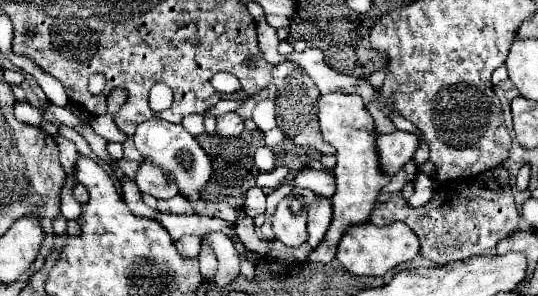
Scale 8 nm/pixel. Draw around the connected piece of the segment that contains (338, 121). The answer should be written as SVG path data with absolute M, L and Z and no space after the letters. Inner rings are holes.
M332 91L328 95L322 95L318 101L318 119L320 119L320 129L322 137L326 143L336 147L336 159L338 165L334 169L336 177L336 193L332 197L332 207L334 207L334 217L330 223L328 233L324 235L324 241L312 253L308 255L308 261L312 263L328 263L336 257L336 247L340 237L350 225L364 223L368 221L376 197L380 189L390 181L390 177L380 169L380 157L378 157L378 147L376 147L376 129L374 121L358 93L342 93L342 91Z

